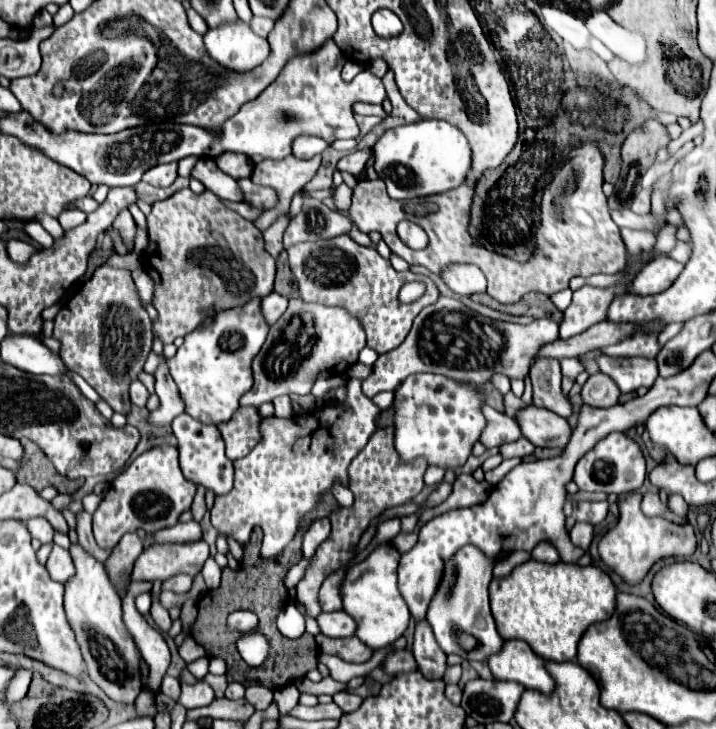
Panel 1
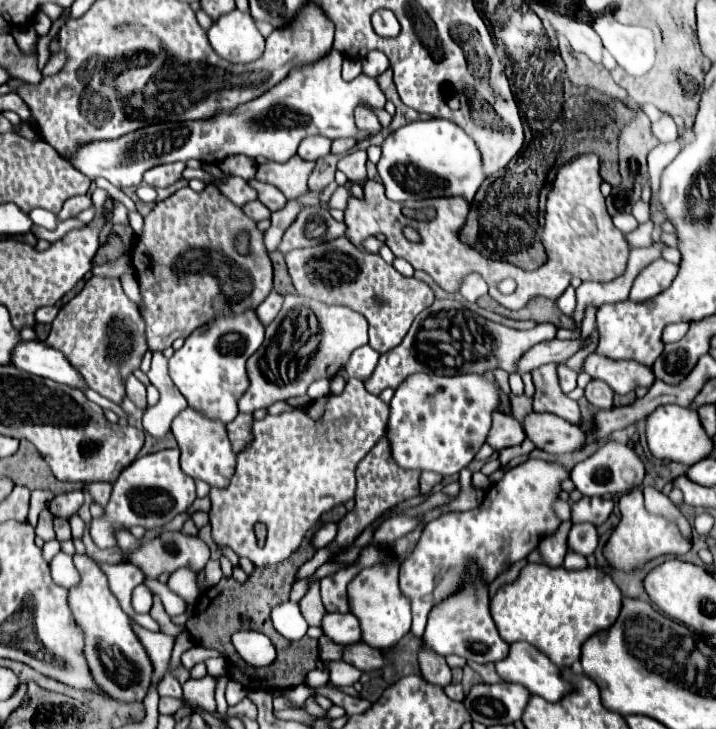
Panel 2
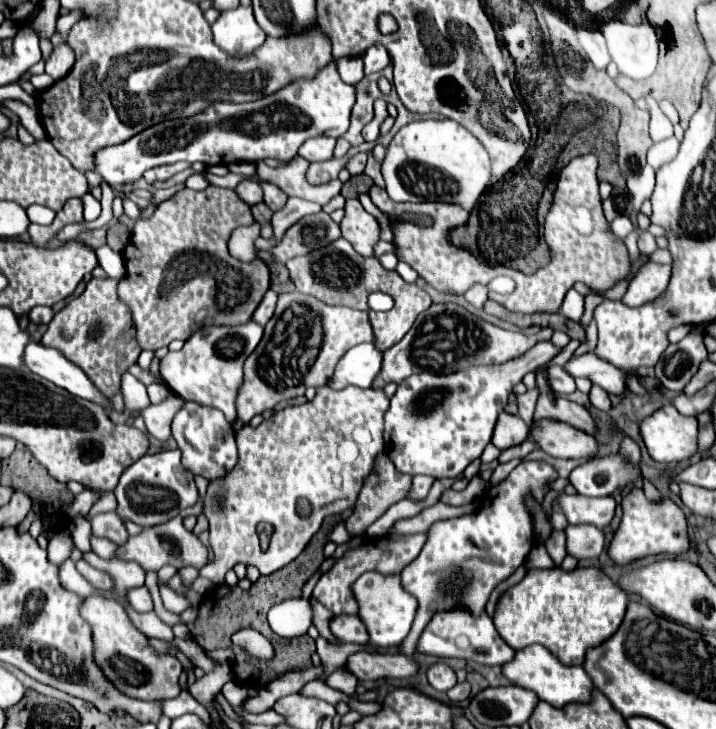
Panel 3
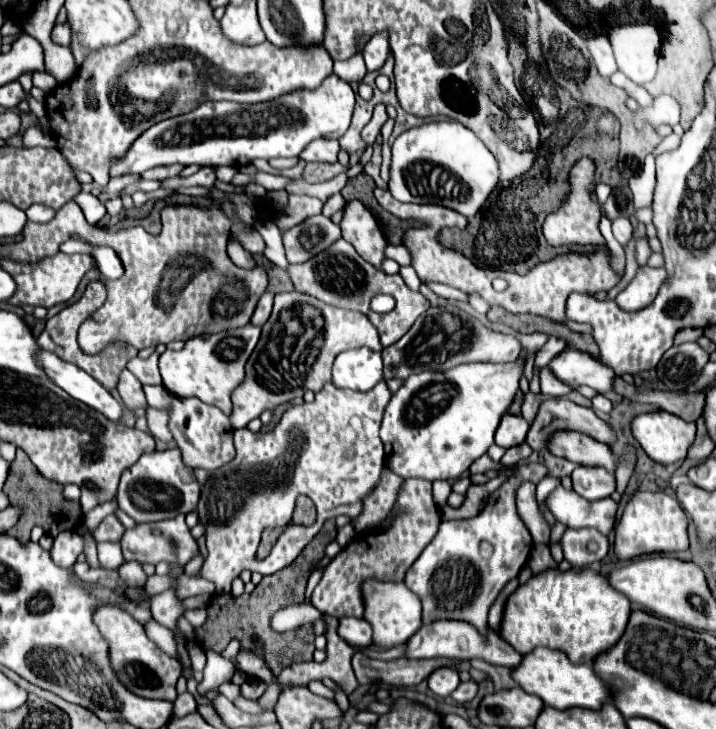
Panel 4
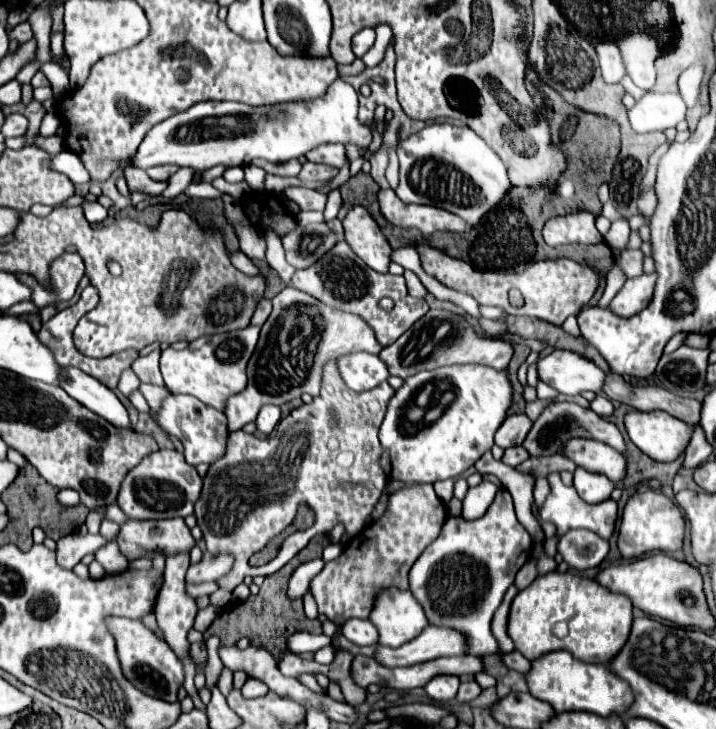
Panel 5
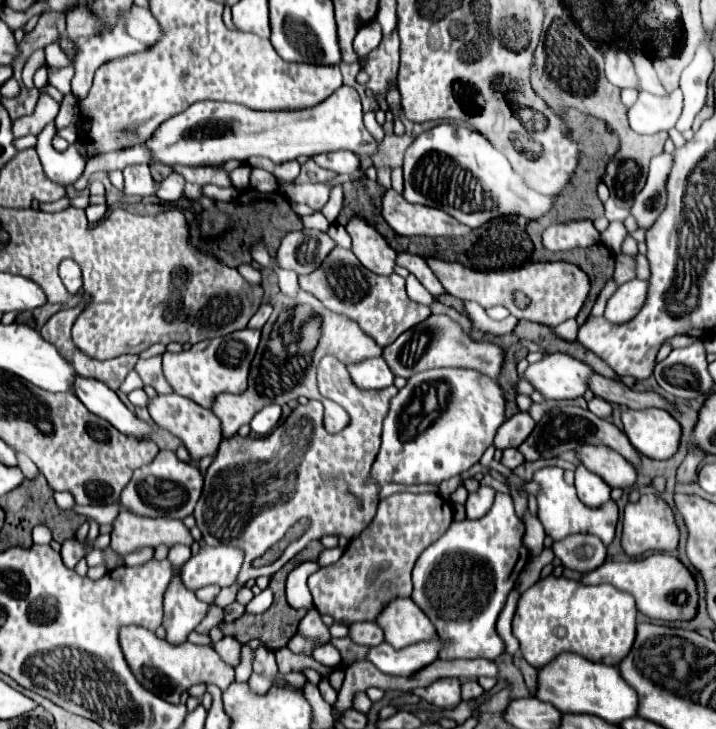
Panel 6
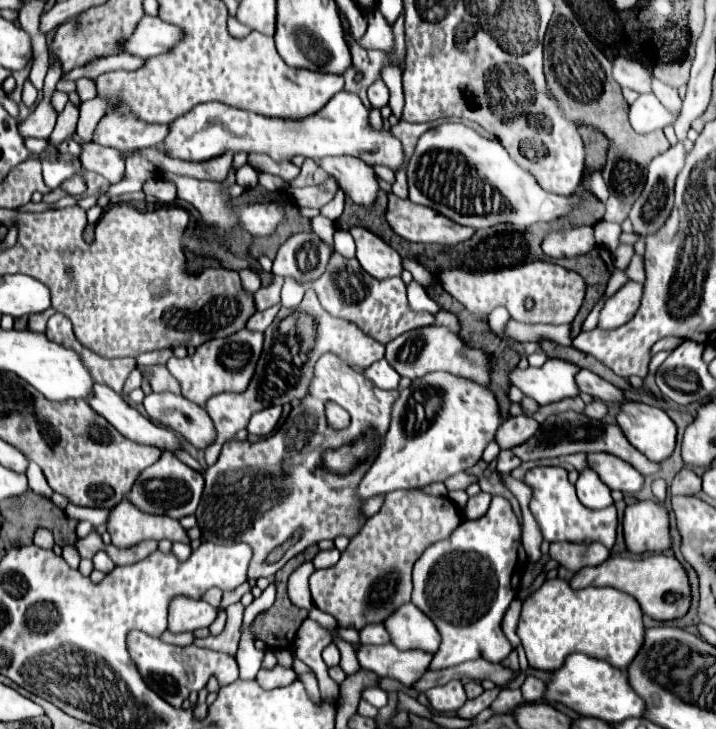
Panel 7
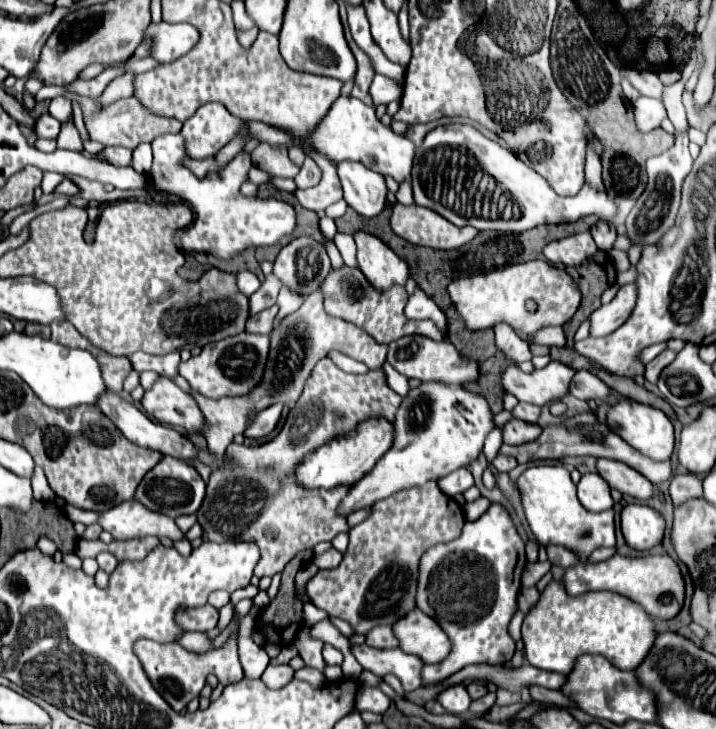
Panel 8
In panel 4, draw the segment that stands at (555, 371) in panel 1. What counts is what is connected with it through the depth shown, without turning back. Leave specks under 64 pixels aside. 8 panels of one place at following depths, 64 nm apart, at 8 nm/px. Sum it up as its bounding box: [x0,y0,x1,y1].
[526,398,614,450]

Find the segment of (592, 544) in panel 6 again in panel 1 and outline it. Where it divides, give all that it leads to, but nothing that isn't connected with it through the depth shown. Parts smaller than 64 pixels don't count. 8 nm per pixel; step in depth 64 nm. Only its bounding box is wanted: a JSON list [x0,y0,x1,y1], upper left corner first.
[570,522,592,550]

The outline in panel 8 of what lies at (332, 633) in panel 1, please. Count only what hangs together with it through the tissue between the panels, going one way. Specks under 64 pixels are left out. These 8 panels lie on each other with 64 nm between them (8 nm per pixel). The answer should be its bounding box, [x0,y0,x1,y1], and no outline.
[366,628,398,648]

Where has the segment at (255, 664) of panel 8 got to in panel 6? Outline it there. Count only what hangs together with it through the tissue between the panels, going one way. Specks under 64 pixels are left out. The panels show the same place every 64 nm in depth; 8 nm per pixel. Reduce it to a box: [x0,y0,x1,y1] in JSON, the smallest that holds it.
[236,646,252,682]

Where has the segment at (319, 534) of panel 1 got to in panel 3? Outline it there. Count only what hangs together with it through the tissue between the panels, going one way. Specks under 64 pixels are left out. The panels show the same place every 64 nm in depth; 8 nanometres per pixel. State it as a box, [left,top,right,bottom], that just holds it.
[328,522,352,544]

